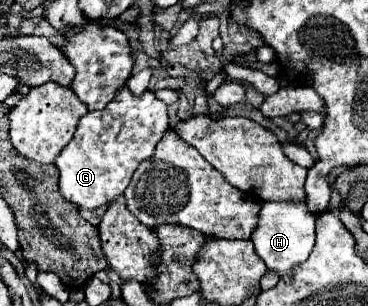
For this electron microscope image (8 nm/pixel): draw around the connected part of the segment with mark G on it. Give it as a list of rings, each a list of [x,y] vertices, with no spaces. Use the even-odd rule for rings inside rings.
[[[121,88],[119,94],[107,108],[87,112],[77,132],[57,156],[59,168],[59,192],[75,206],[95,210],[103,204],[109,204],[115,196],[121,196],[131,182],[137,166],[151,158],[157,142],[169,130],[167,104],[161,102],[151,90],[141,96],[133,96],[127,88]]]

